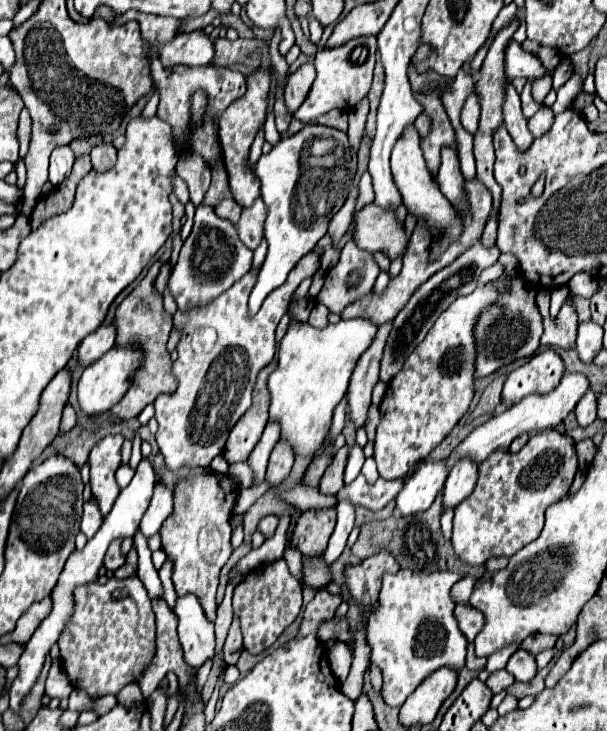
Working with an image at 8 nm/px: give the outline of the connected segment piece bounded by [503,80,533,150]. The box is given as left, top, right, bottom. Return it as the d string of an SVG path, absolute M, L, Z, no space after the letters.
M507 80L505 82L505 102L503 102L503 124L509 130L509 134L513 136L515 144L519 150L529 148L533 134L527 130L527 120L521 114L521 100L519 94L515 90L515 86Z

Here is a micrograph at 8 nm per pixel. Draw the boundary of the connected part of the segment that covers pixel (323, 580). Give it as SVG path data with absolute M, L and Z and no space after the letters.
M303 560L303 572L305 572L305 586L317 586L317 588L325 588L331 582L329 576L329 568L325 564L319 562L311 562L311 560Z

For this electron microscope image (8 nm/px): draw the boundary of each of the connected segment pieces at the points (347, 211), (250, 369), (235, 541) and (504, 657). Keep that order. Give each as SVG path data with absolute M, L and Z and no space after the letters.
M353 190L347 196L347 202L343 204L343 208L333 216L333 220L329 220L329 228L327 228L327 236L331 236L333 244L339 244L339 240L343 238L343 234L349 230L353 212L355 212L355 198L357 198L357 190Z
M315 250L307 252L295 264L295 268L289 272L289 278L285 280L285 284L275 288L265 298L261 310L255 316L247 314L247 298L249 298L249 292L257 280L257 270L245 274L227 292L223 292L223 296L215 298L205 308L187 310L187 312L177 310L177 314L173 316L173 328L177 328L181 332L181 340L177 344L179 358L177 358L177 362L173 362L173 368L171 368L173 376L177 378L177 390L171 394L161 394L155 400L155 418L159 422L159 430L157 430L155 438L157 438L157 446L159 446L161 454L165 456L165 464L169 470L179 472L181 468L187 468L187 466L209 464L213 460L213 456L217 456L223 450L233 424L251 406L251 388L255 384L259 370L265 368L273 360L275 328L277 328L279 320L283 318L283 314L287 312L287 306L289 306L289 300L291 300L295 288L301 284L301 280L311 278L317 268L319 268L319 254Z
M242 514L235 516L237 526L233 529L231 533L231 544L233 548L239 547L243 540L244 540L244 533L243 533L243 516Z
M509 646L509 648L503 648L503 650L495 652L495 654L491 654L491 656L487 658L487 666L485 666L485 670L487 670L487 672L501 670L501 668L507 664L507 660L509 660L509 656L511 656L513 652L515 652L515 646Z

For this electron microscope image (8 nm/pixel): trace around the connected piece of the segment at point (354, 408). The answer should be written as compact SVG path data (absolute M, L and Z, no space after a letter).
M391 322L381 324L377 328L375 340L371 346L361 354L357 360L357 366L353 370L351 382L349 382L349 412L355 422L355 426L363 426L367 418L367 408L371 404L371 390L375 382L379 380L379 364L383 358L383 350L387 344L387 336L391 332Z

